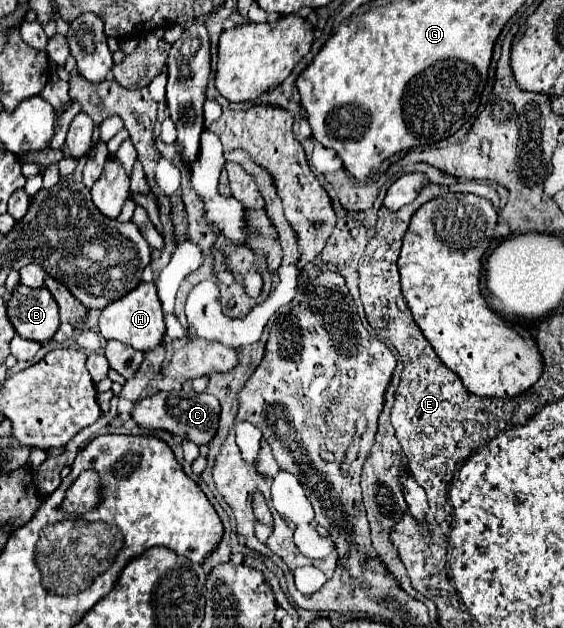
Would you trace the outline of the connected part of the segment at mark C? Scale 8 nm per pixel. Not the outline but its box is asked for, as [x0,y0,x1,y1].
[131,392,221,446]

